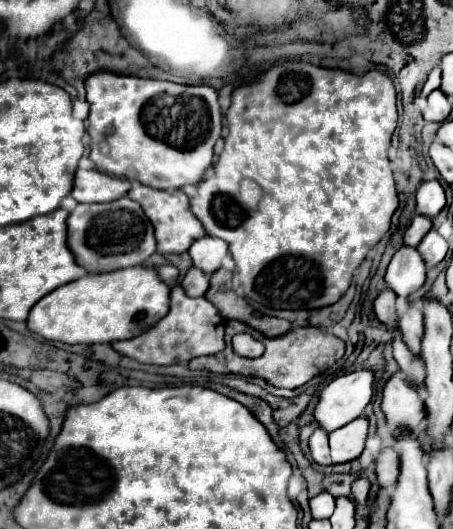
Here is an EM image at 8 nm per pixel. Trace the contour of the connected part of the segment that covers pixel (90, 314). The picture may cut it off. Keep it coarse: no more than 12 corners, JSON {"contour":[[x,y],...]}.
{"contour":[[153,267],[87,273],[39,299],[27,327],[111,343],[169,311]]}

